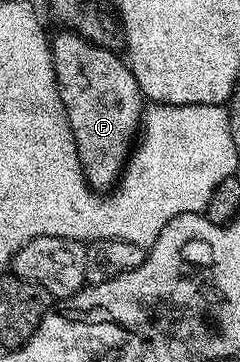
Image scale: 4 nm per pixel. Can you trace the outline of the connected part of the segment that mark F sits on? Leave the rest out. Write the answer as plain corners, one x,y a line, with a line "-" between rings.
60,31
51,38
51,52
54,57
57,89
61,95
62,107
68,116
70,129
77,144
78,155
84,168
85,178
96,191
108,191
119,182
125,164
134,148
138,130
146,108
146,98
140,92
128,62
119,53
99,49
85,37
71,31

